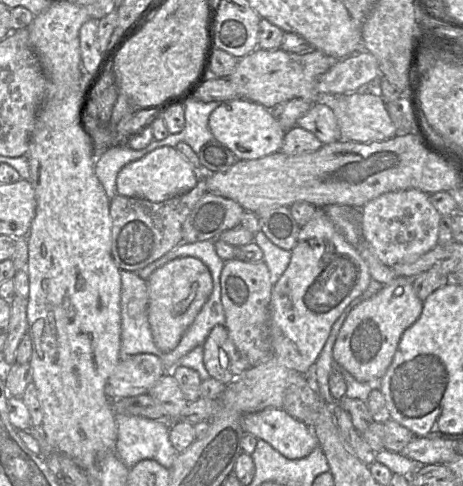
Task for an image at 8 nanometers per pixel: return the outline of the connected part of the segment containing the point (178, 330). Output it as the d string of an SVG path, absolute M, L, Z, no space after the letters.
M194 257L176 258L156 269L146 280L149 303L148 321L155 345L162 352L177 347L213 290L208 267Z

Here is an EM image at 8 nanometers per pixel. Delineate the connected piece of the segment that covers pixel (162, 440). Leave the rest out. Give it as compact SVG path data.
M116 415L116 452L127 468L141 460L155 460L170 469L178 454L170 441L170 423L141 416Z

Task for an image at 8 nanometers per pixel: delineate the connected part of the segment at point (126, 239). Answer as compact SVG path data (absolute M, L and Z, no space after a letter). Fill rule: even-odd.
M205 180L187 193L164 202L125 197L116 194L110 201L111 254L120 270L137 272L182 243L182 228L197 202L207 193Z

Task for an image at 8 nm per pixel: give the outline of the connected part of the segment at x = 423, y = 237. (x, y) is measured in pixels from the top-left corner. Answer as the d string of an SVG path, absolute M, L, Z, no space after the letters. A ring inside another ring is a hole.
M418 189L387 192L366 203L362 208L360 235L373 247L378 259L388 267L399 262L413 262L432 250L438 243L441 214L432 205L429 195Z

